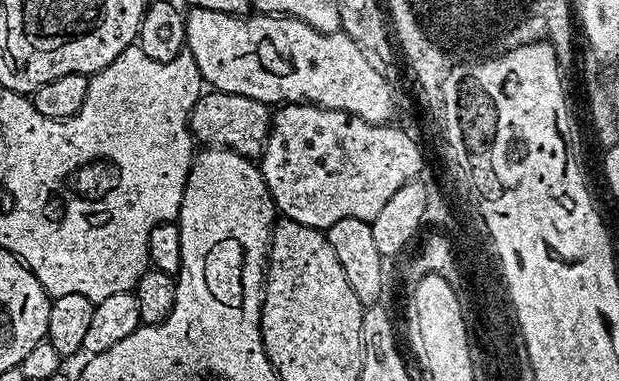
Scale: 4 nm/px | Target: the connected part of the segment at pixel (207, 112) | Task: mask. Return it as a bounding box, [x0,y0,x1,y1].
[189,89,271,161]

